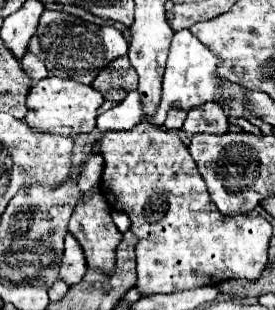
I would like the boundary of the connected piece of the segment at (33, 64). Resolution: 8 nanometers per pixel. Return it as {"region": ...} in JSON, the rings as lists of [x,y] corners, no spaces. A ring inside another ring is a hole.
{"region":[[[27,53],[27,57],[23,57],[21,67],[33,81],[41,81],[41,79],[47,77],[47,69],[45,69],[43,61],[39,61],[33,53]]]}

